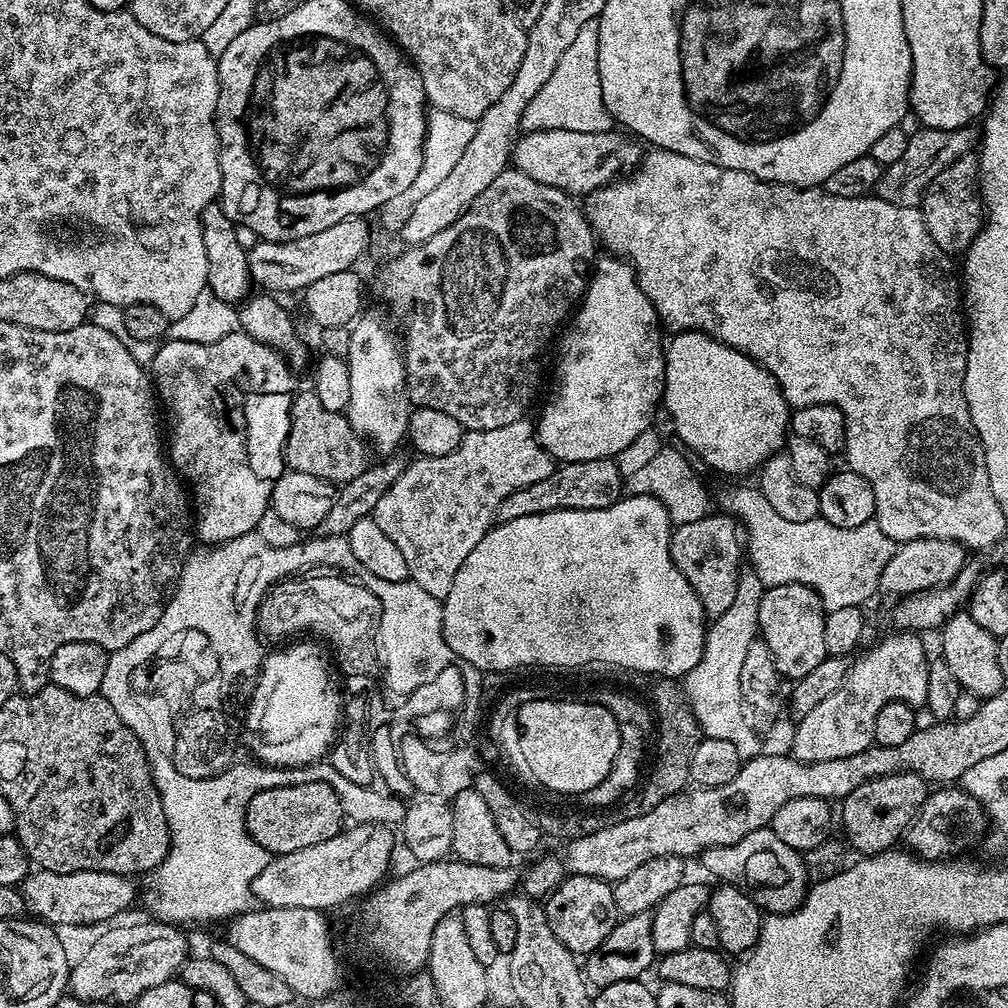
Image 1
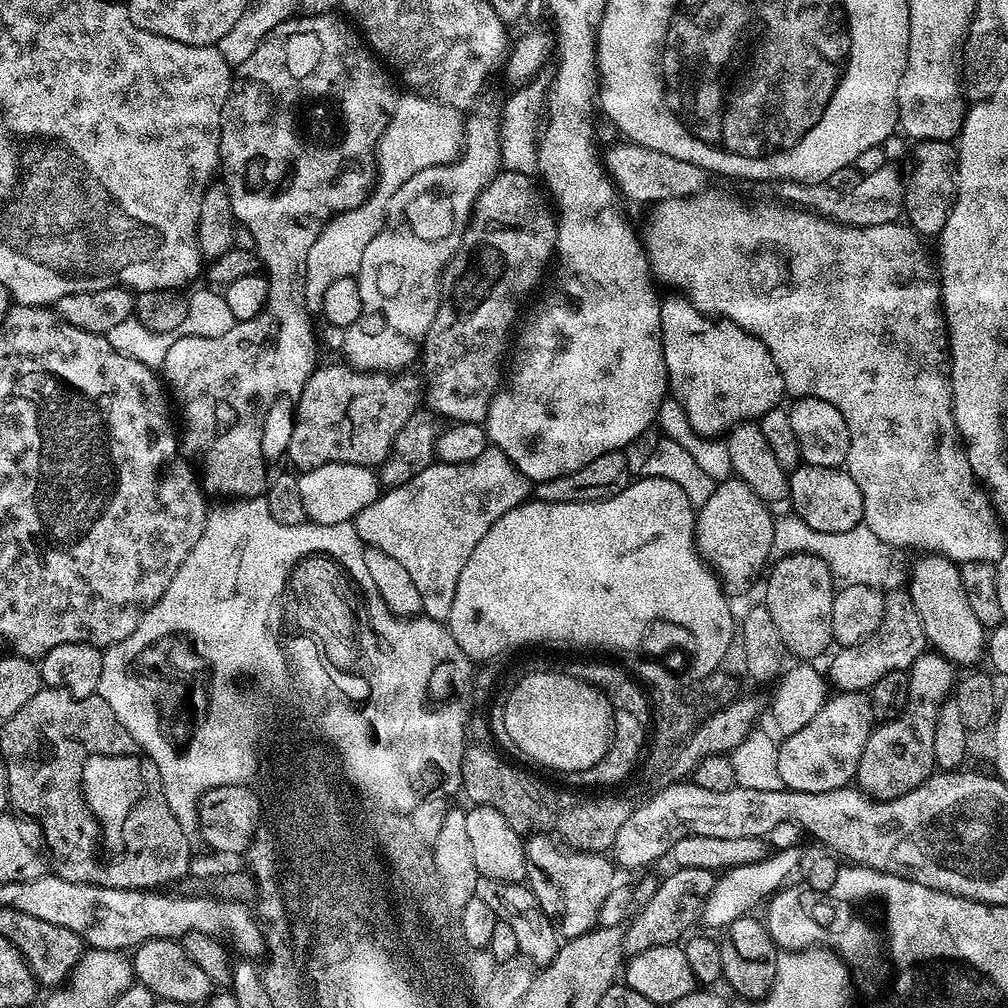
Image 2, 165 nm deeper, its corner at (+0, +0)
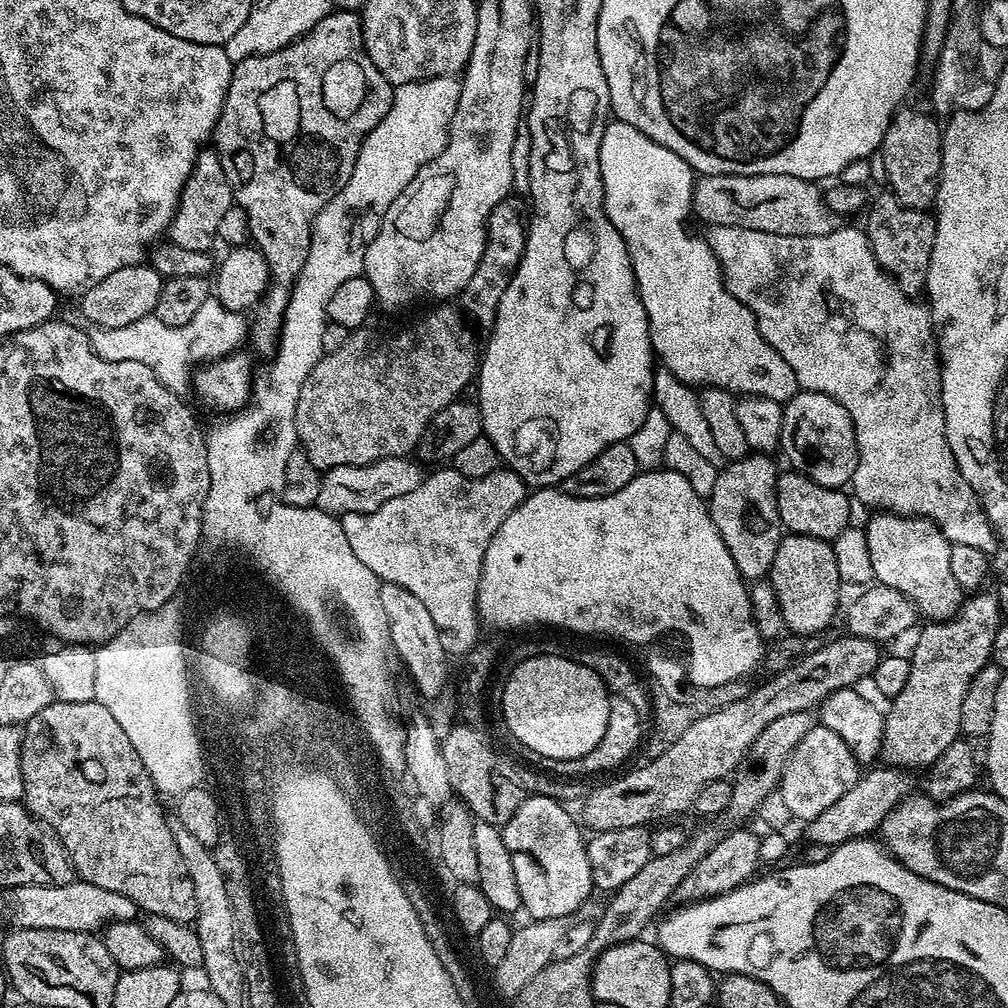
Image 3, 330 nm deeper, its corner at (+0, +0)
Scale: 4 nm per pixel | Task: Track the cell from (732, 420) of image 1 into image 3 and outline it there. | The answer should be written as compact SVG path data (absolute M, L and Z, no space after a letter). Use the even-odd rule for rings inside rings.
M613 119L604 125L600 147L600 173L604 187L604 209L614 222L614 230L622 234L636 279L636 289L646 310L650 342L655 359L681 382L704 388L721 388L737 397L761 396L779 404L794 398L798 385L794 370L762 338L754 314L738 298L728 293L720 263L703 235L695 236L684 223L692 216L692 186L694 173L689 164L674 150L658 146L642 130L634 130L626 122Z

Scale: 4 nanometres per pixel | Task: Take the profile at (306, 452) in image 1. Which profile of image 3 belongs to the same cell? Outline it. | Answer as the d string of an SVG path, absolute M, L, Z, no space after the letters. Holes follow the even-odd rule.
M444 302L433 307L436 309L426 313L424 320L401 332L379 332L373 326L353 331L339 350L320 357L306 382L302 382L295 418L299 447L316 468L362 466L415 453L436 414L465 395L464 387L471 380L473 383L478 372L478 344L476 348L465 313L452 306Z

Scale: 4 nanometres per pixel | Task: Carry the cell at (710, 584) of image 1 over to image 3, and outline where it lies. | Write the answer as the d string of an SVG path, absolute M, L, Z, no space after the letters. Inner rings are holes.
M749 454L743 456L741 460L733 460L725 463L723 467L716 473L716 481L714 482L714 490L710 499L707 501L708 513L712 515L714 526L718 530L718 534L722 534L722 542L726 542L726 550L730 550L730 558L734 558L734 566L738 566L738 574L742 574L745 581L760 582L771 573L772 563L774 562L774 554L778 550L782 539L782 525L780 515L778 514L778 502L776 501L776 477L778 475L778 467L772 461L773 457L768 454Z

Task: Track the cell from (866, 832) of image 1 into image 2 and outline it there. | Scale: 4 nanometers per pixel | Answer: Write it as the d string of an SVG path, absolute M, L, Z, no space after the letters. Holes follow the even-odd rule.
M935 650L925 651L912 663L908 672L906 706L893 720L877 723L862 750L855 783L865 796L871 796L876 802L902 798L902 794L910 794L910 790L922 786L933 775L936 768L934 730L938 710L953 695L957 679L958 672L954 665Z

